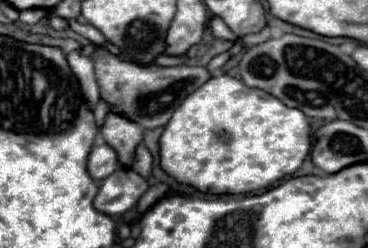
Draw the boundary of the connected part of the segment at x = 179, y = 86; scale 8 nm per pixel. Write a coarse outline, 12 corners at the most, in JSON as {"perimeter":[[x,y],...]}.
{"perimeter":[[96,48],[102,98],[144,128],[166,126],[212,74],[140,68]]}

